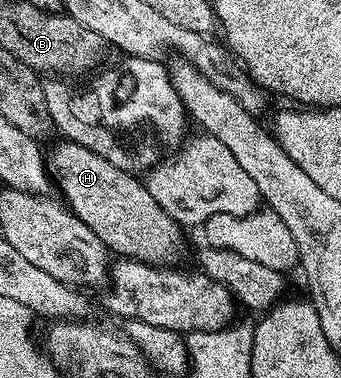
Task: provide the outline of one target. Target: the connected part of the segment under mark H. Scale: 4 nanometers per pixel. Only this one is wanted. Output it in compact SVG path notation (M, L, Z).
M58 140L51 150L45 151L44 157L49 181L58 185L57 193L64 199L65 205L76 217L84 220L92 232L96 232L111 255L147 262L153 266L173 267L177 263L174 261L182 254L183 227L174 222L172 216L160 208L160 204L156 204L152 192L148 192L145 181L139 175L129 174L124 168L116 168L116 164L108 164L104 156L96 156L96 152L84 148L84 144L65 140Z

